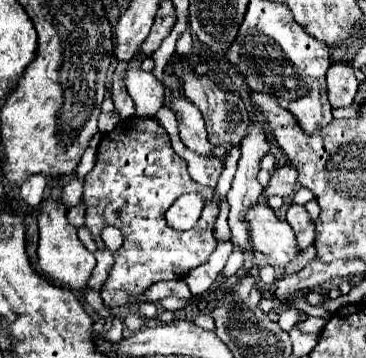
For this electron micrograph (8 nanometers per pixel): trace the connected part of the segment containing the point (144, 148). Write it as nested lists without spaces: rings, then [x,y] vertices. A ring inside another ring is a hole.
[[[131,116],[127,120],[121,120],[113,132],[103,134],[103,140],[97,148],[97,162],[95,162],[93,170],[85,176],[83,202],[87,206],[85,226],[91,230],[93,240],[97,242],[97,248],[101,248],[101,250],[105,248],[105,244],[101,240],[101,228],[105,224],[113,224],[115,228],[119,228],[123,234],[123,240],[125,240],[123,246],[117,252],[113,252],[115,264],[111,266],[109,276],[101,288],[101,298],[107,308],[117,308],[117,306],[135,302],[137,296],[141,296],[155,282],[187,276],[193,268],[205,264],[217,246],[217,242],[213,238],[213,224],[219,214],[219,204],[213,200],[213,190],[207,186],[201,186],[189,178],[187,162],[175,154],[165,128],[155,118]],[[185,192],[199,192],[205,200],[205,206],[203,206],[201,218],[197,220],[197,224],[191,230],[177,232],[167,226],[165,210]]]

